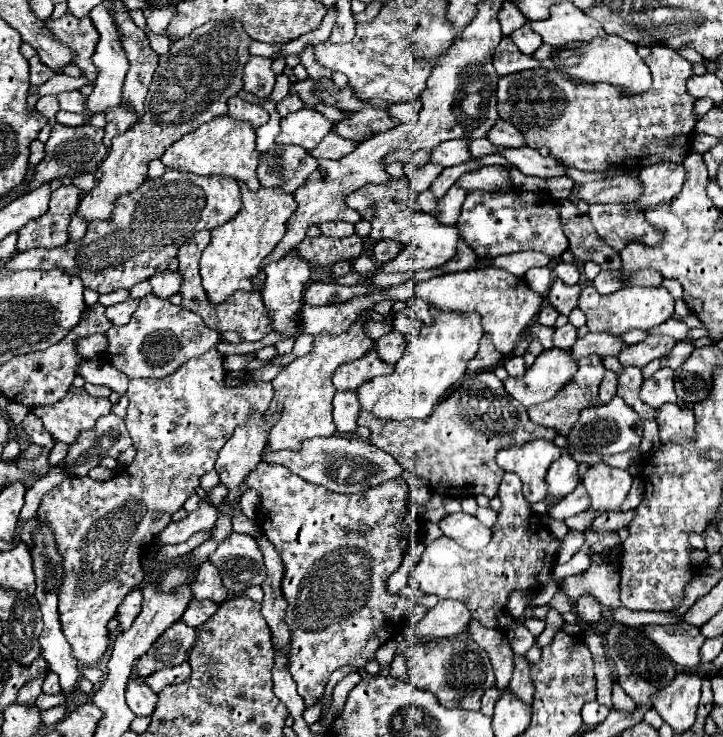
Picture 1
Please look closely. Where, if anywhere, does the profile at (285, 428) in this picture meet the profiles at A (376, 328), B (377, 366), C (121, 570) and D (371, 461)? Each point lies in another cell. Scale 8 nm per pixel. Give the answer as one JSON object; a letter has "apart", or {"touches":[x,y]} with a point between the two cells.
{"A":{"touches":[365,333]},"B":{"touches":[342,364]},"C":{"touches":[272,389]},"D":{"touches":[300,444]}}

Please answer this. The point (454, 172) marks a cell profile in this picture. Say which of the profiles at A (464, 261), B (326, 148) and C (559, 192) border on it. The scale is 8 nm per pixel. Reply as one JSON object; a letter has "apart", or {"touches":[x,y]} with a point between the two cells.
{"A":"apart","B":"apart","C":"apart"}

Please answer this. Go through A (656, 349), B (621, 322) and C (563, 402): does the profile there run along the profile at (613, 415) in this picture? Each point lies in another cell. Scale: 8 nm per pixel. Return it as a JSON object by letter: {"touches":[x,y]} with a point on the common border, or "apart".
{"A":"apart","B":"apart","C":{"touches":[578,418]}}

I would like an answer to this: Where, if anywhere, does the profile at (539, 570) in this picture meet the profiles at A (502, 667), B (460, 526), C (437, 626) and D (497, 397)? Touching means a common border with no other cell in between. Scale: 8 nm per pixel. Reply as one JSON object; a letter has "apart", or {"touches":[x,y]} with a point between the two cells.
{"A":{"touches":[482,624]},"B":{"touches":[454,541]},"C":{"touches":[459,601]},"D":{"touches":[499,483]}}

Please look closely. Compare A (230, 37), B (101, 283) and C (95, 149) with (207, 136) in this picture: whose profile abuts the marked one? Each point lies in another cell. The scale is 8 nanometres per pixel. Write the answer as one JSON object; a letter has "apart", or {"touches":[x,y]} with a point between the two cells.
{"A":{"touches":[190,132]},"B":{"touches":[203,175]},"C":"apart"}

